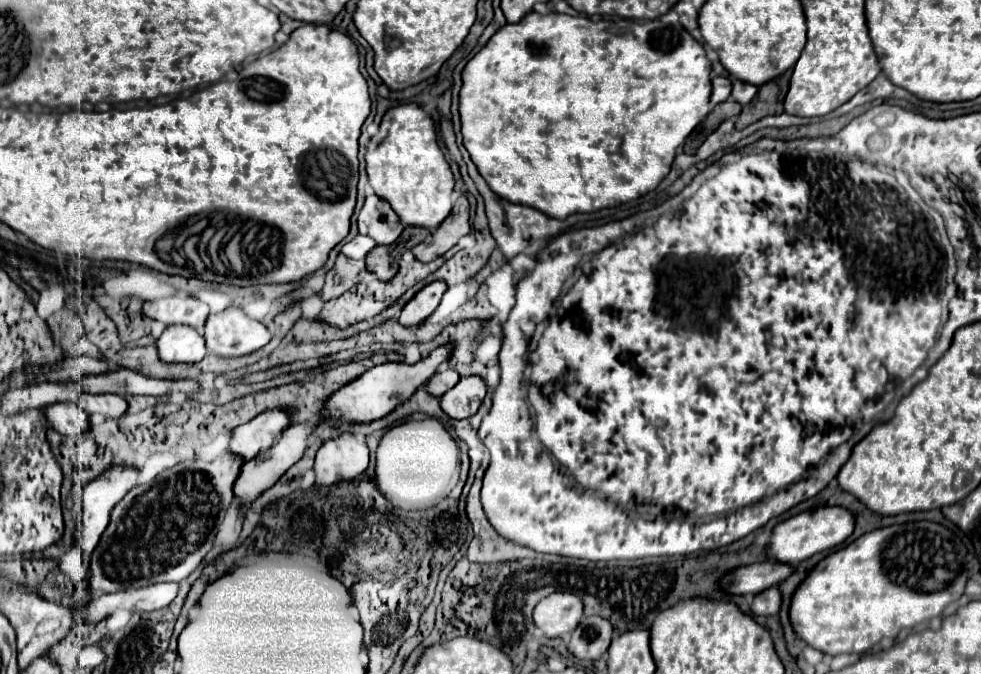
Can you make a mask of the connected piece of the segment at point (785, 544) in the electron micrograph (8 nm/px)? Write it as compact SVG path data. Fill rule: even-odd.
M818 507L814 511L802 511L774 527L772 541L768 547L770 559L776 559L780 563L800 563L804 559L810 559L816 553L834 549L836 545L844 543L854 531L854 515L844 507Z

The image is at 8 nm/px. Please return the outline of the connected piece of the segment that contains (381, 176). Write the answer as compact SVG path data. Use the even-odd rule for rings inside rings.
M416 103L386 111L372 151L366 151L366 173L374 193L392 205L404 225L434 229L452 209L454 175L438 145L434 119Z

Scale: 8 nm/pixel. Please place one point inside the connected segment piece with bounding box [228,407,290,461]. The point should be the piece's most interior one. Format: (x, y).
(254, 437)

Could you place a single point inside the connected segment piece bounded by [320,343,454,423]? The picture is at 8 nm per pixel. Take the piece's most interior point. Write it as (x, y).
(374, 394)

